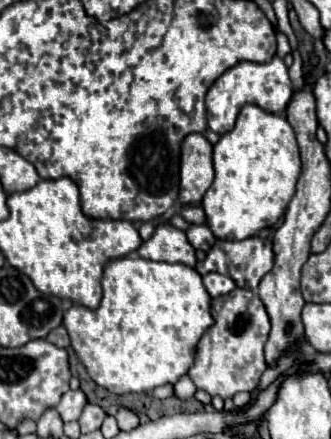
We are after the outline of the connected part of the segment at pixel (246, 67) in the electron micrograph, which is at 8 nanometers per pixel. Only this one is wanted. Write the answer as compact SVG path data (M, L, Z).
M274 56L268 64L254 62L238 62L230 70L226 70L208 90L206 94L207 126L216 134L226 134L234 128L236 116L244 104L256 104L264 112L282 114L292 98L292 82L288 78L286 64Z

